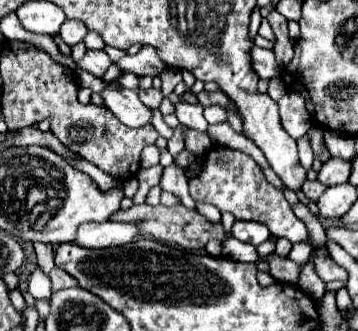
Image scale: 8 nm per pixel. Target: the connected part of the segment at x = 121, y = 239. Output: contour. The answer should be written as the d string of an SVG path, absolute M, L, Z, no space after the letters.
M100 222L100 224L82 224L78 226L74 244L82 248L110 248L128 244L138 230L132 224L122 222Z

